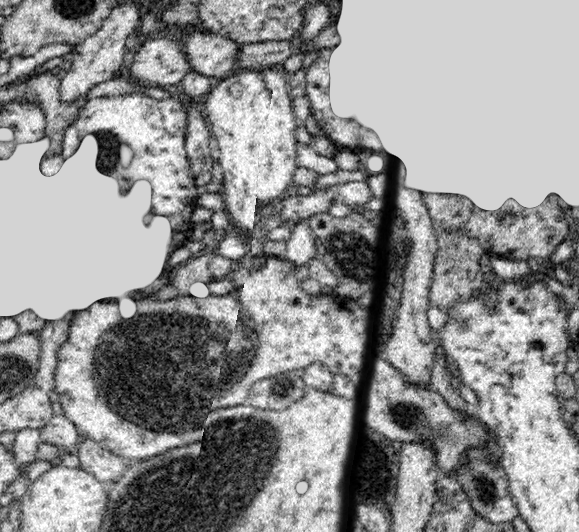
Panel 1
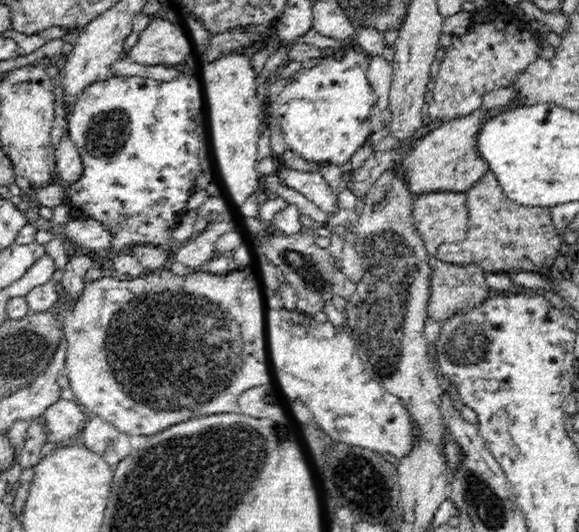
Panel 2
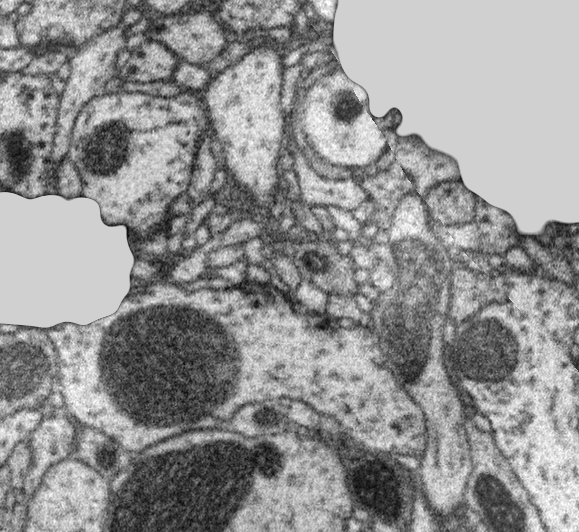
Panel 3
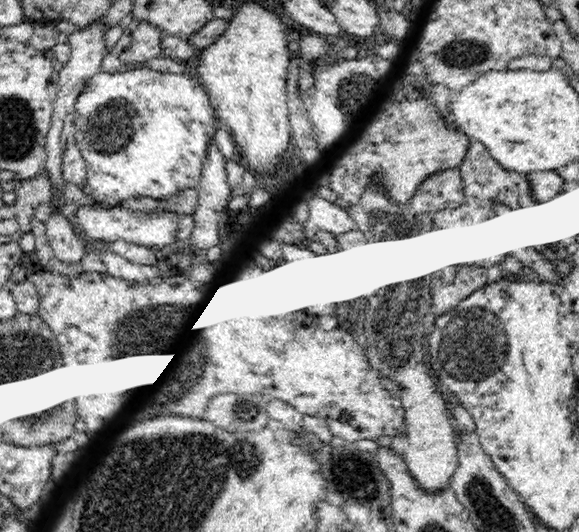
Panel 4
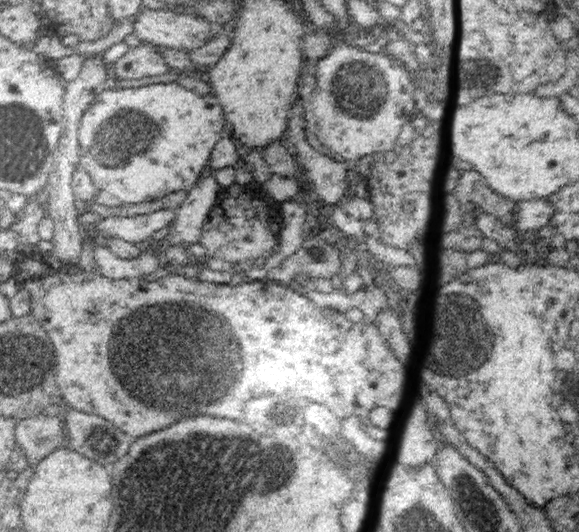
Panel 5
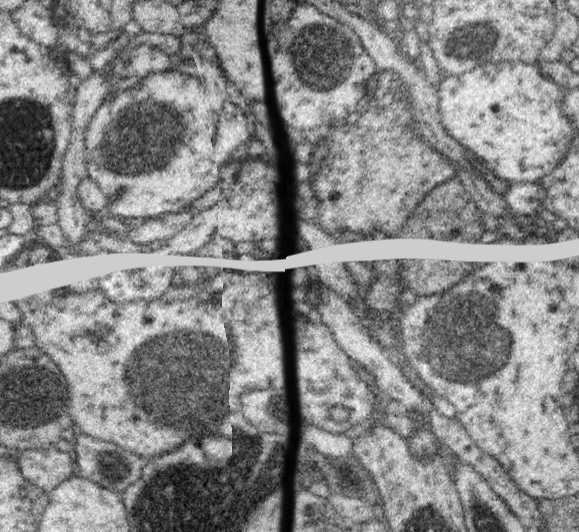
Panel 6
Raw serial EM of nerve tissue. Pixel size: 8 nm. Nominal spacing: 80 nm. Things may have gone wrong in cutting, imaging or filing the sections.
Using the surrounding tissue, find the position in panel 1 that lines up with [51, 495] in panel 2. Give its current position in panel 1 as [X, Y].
[44, 513]

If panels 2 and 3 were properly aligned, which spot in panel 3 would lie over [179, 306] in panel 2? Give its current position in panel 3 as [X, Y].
[176, 321]

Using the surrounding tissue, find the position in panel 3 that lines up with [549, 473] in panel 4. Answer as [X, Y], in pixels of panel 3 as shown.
[558, 473]

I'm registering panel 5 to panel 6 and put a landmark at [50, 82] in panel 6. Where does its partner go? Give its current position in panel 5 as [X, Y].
[41, 85]

